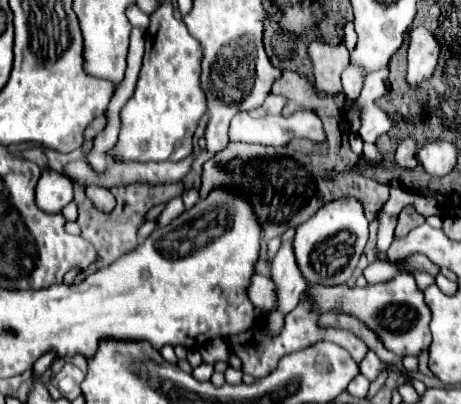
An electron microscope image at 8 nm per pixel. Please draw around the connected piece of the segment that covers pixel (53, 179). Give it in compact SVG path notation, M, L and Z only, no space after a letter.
M44 170L36 186L36 204L46 212L60 212L72 200L72 182L56 170Z

